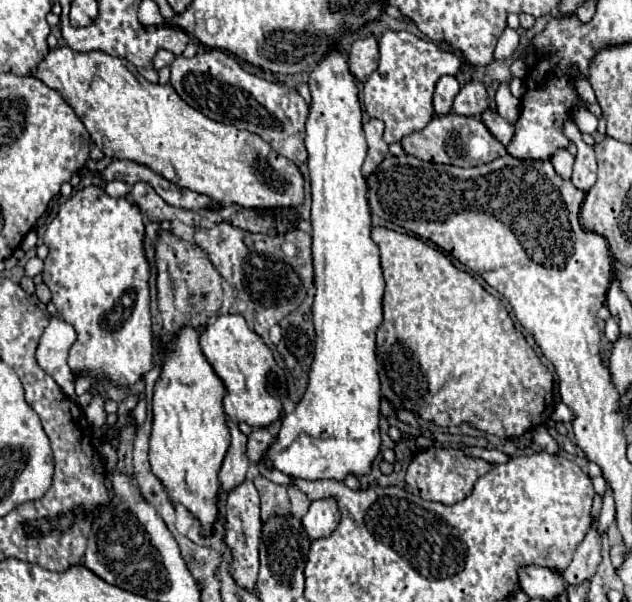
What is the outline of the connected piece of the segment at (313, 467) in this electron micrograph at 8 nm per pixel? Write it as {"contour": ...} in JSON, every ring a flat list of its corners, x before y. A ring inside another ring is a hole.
{"contour":[[338,49,330,51,320,63,318,67,310,73,310,91,312,91,312,105,310,105,310,117,306,121,306,149,308,149,308,169,310,169,310,183,312,183,312,215,310,215,310,223,312,223,312,259,314,259,314,285,316,285,316,295,314,295,314,303,312,303,312,317,314,317,314,329,316,329,316,343,314,343,314,361,312,361,312,369,310,369,310,381,308,381,308,389,304,393,304,397,300,399,300,403,294,407,292,413,282,417,282,425,280,431,276,435,276,441,272,443,272,447,268,447,268,451,264,451,262,461,272,467,278,469,290,477,298,477,298,479,308,479,308,481,316,481,316,479,336,479,342,481,346,479,346,475,356,475,362,477,366,473,370,473,372,463,376,461,376,457,380,455,380,433,378,433,378,419,380,419,380,379,378,379,378,361,376,361,376,329,382,323,382,295,384,295,384,279,382,279,382,269,380,269,380,255,378,255,378,247,376,243,370,239,370,207,366,201,366,181,360,173,362,163,366,159,366,139,364,139,364,131,362,131,362,109,360,109,360,101,358,101,358,89,356,89,356,79,352,77,350,69,348,69,348,57,340,55]]}

